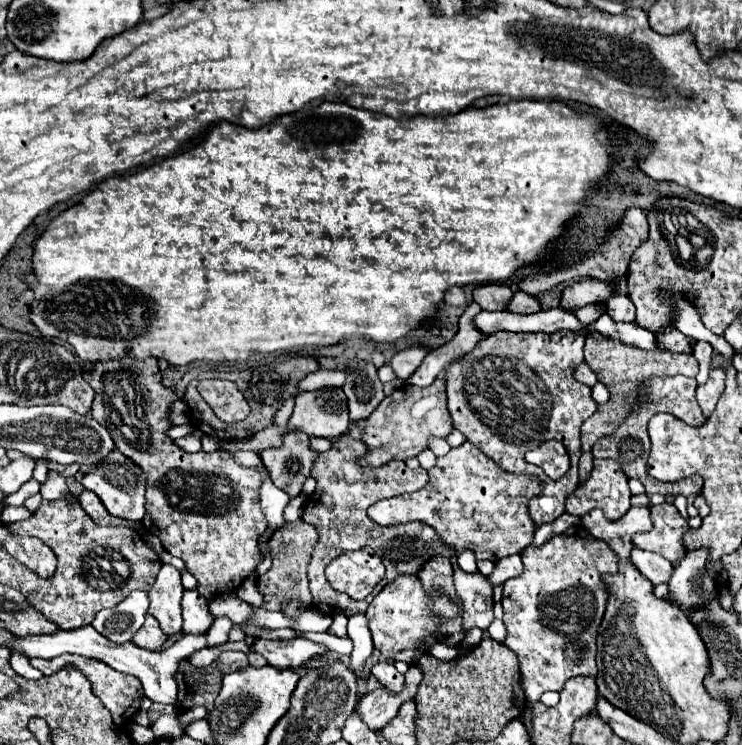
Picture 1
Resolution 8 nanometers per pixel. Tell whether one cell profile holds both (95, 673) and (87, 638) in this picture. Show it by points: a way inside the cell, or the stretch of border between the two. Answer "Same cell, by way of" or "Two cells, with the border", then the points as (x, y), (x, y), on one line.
Two cells, with the border (29, 658), (53, 659), (63, 654), (72, 654), (90, 659), (98, 659), (99, 662), (107, 663), (116, 671), (137, 677), (142, 684), (145, 696)

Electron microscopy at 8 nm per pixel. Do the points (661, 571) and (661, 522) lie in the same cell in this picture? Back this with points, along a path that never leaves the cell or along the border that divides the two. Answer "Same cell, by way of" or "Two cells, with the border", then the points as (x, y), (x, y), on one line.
Two cells, with the border (632, 549), (638, 548), (644, 551), (659, 553), (660, 555), (663, 555), (666, 559), (668, 559), (668, 561), (671, 561), (673, 564), (675, 564)

